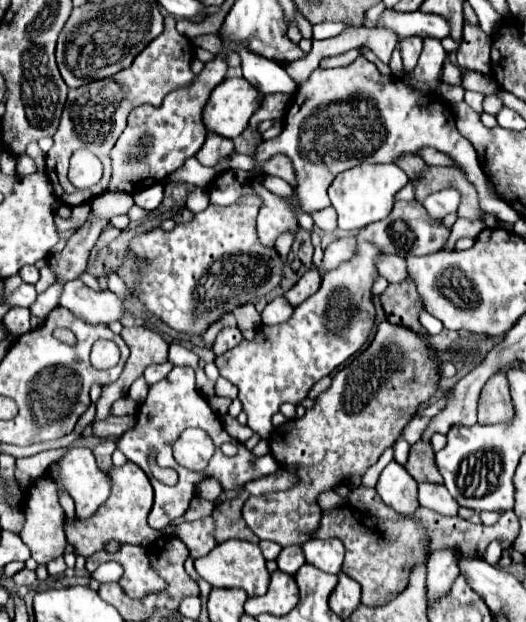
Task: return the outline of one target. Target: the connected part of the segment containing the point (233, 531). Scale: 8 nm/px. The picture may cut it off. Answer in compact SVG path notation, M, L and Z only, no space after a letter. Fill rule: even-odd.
M242 493L236 499L216 505L216 509L212 511L216 543L222 543L226 539L246 539L250 543L260 543L260 539L254 537L254 533L242 521L242 507L248 497L248 493Z

